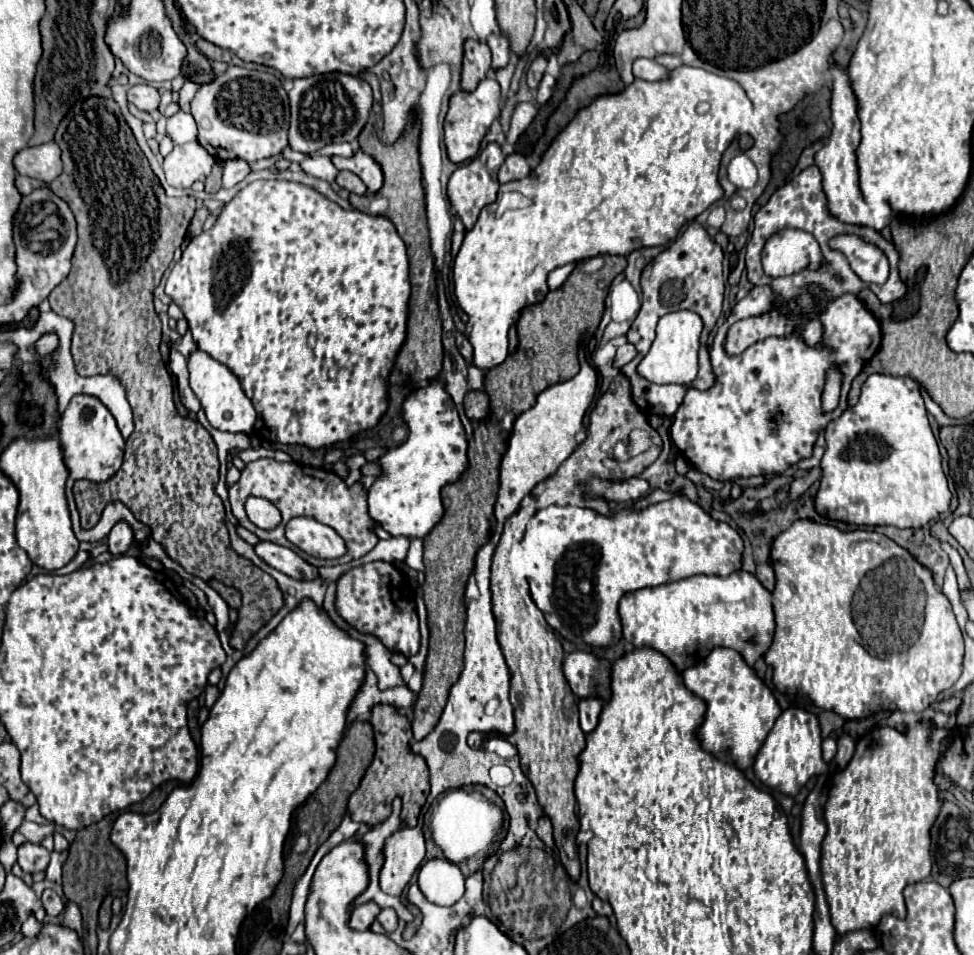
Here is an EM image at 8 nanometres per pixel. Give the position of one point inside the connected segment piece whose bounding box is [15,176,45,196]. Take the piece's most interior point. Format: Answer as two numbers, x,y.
24,185

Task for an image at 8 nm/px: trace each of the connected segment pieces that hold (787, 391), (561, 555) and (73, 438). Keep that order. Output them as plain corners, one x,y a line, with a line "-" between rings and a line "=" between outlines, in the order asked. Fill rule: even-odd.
759,286
733,306
725,324
717,330
709,350
717,376
715,388
705,392
687,388
685,400
673,416
673,442
699,472
709,474
715,480
783,472
801,458
811,456
819,430
843,414
847,408
845,398
851,388
851,380
863,370
881,344
882,332
878,319
857,296
843,294
835,302
827,304
821,314
825,326
825,348
815,350
803,344
799,336
789,336
759,340
741,356
727,356
723,352
723,342
729,326
735,324
735,320
759,316
769,310
773,302
771,298
775,298
771,286
-
833,366
839,366
843,374
841,398
833,412
823,412
821,394
825,376
=
673,496
667,502
653,504
641,512
621,510
613,518
599,516
589,508
577,506
549,506
539,510
527,524
521,540
525,578
531,586
531,598
543,612
547,624
565,640
585,644
595,650
615,646
621,638
619,600
641,588
655,588
671,584
695,574
729,576
741,570
743,540
725,522
713,520
699,504
=
85,394
75,396
75,400
71,400
67,410
61,414
59,424
61,424
59,438
61,438
61,446
63,446
63,456
65,456
65,464
69,468
65,492
71,492
71,488
77,480
107,482
119,470
119,466
123,462
125,440
121,438
121,432
115,424
115,418
111,416
111,412
107,412
107,408
103,408
103,404
99,404
99,400
95,400
95,396
85,396

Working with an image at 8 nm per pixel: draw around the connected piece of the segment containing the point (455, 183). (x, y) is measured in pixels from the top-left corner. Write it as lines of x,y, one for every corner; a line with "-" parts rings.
489,142
479,156
475,156
471,162
459,166
451,174
449,184
447,184
447,196
451,200
453,212
463,220
463,224
465,224
467,230
473,228
473,224
475,224
481,208
487,206
487,204
491,204
491,202
495,202
497,190
499,190
497,172
499,172
499,166
503,164
503,160
505,160
505,156
501,152
501,146
497,142

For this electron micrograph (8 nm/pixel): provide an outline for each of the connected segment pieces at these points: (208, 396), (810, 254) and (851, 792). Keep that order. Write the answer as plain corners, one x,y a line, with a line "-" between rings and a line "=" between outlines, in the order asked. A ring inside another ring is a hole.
197,350
189,356
189,374
191,374
191,390
199,398
201,408
205,410
205,416
213,428
225,430
225,432
245,432
245,434
249,434
253,430
257,412
255,412
251,400
241,390
237,376
227,366
213,360
209,354
-
227,412
231,414
231,418
225,418
=
783,230
777,232
763,250
763,270
771,278
799,274
803,270
819,270
825,264
819,242
809,232
=
915,718
907,732
891,726
877,726
855,744
855,754
843,770
831,778
825,804
827,836
821,846
821,874
831,910
831,922
843,936
851,930
875,928
883,914
905,916
903,888
925,880
931,874
931,828
941,812
939,786
935,784
935,766
951,744
955,728
939,728
933,720

